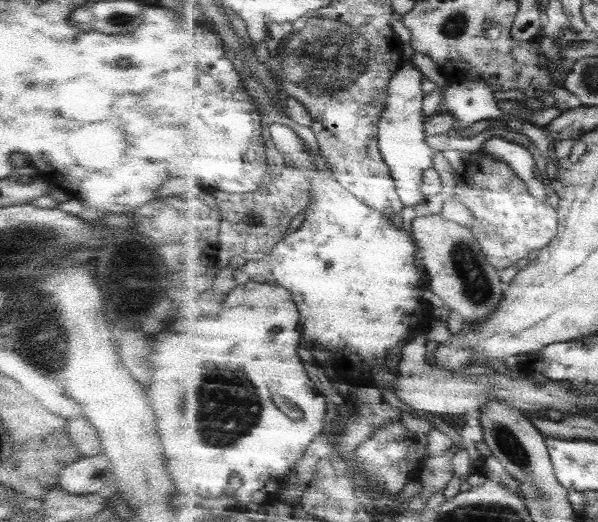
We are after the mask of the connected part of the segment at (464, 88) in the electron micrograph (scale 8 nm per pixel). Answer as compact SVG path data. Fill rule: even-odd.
M485 80L450 84L443 94L445 105L442 109L447 110L442 111L454 115L461 129L478 120L489 120L494 123L494 118L500 118L504 113L498 108L494 91Z

